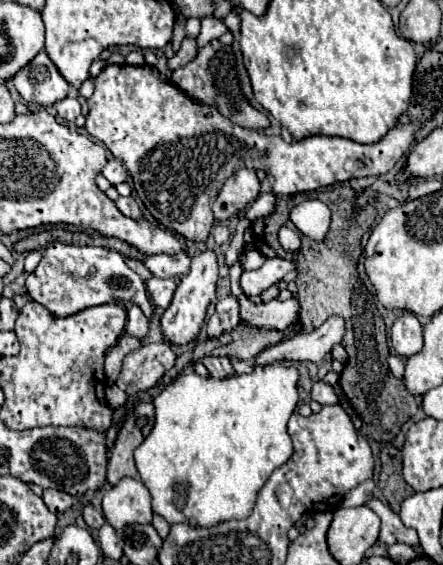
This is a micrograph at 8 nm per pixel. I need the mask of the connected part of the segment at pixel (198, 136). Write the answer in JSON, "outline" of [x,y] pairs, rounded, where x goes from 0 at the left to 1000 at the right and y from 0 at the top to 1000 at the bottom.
{"outline":[[[239,115],[235,126],[217,136],[212,168],[199,175],[194,232],[221,250],[230,250],[253,267],[257,278],[280,285],[289,306],[298,310],[312,349],[325,356],[330,370],[361,398],[411,416],[420,427],[451,430],[470,423],[474,405],[483,398],[474,356],[483,356],[483,345],[492,345],[501,331],[501,320],[519,313],[524,303],[546,296],[569,296],[569,299],[600,296],[600,306],[614,320],[619,345],[709,338],[749,324],[786,320],[795,313],[862,310],[885,303],[889,292],[926,267],[926,257],[939,250],[939,235],[948,232],[948,221],[935,221],[930,214],[916,221],[894,221],[858,250],[840,257],[817,257],[795,246],[736,242],[736,239],[700,239],[677,250],[646,253],[628,239],[600,239],[582,228],[542,225],[515,214],[488,193],[438,186],[429,175],[415,172],[415,165],[402,154],[361,143],[352,136],[348,119],[339,115],[321,115],[321,119]]]}

